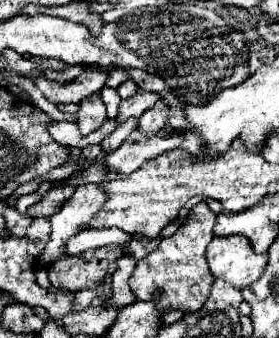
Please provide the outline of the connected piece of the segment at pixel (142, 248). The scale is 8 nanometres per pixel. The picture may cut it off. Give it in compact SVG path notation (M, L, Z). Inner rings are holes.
M133 236L131 238L131 242L129 242L129 246L127 246L127 250L131 252L131 256L133 258L143 258L145 254L149 254L149 250L153 250L155 246L159 244L159 238L155 238L155 240L149 240L149 238L141 238L141 236Z

